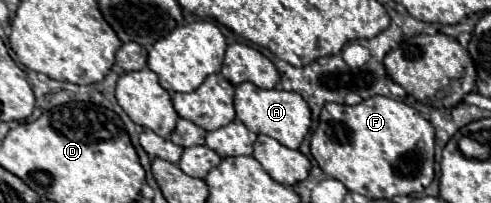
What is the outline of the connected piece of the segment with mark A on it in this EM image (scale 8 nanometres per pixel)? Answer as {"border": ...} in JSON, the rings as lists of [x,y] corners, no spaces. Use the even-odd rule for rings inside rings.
{"border":[[[243,82],[235,88],[235,112],[237,112],[237,118],[251,132],[267,134],[293,150],[299,148],[301,140],[311,128],[311,110],[307,108],[307,102],[297,92],[287,92],[287,90],[277,90],[277,88],[263,90],[251,82]]]}

